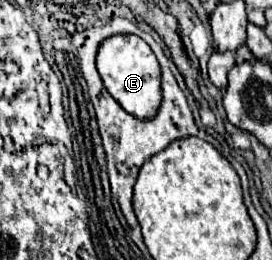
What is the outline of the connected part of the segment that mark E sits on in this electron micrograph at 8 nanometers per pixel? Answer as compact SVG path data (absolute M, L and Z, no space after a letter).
M131 34L107 38L97 54L97 70L117 104L137 120L151 120L161 108L161 68L145 40Z

